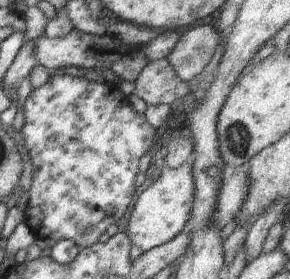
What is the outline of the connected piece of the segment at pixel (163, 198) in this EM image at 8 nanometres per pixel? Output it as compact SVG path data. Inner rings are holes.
M192 163L174 169L165 168L160 178L154 180L148 189L139 195L126 232L132 245L147 252L153 247L173 240L182 230L189 227L195 201L195 181L192 168Z

